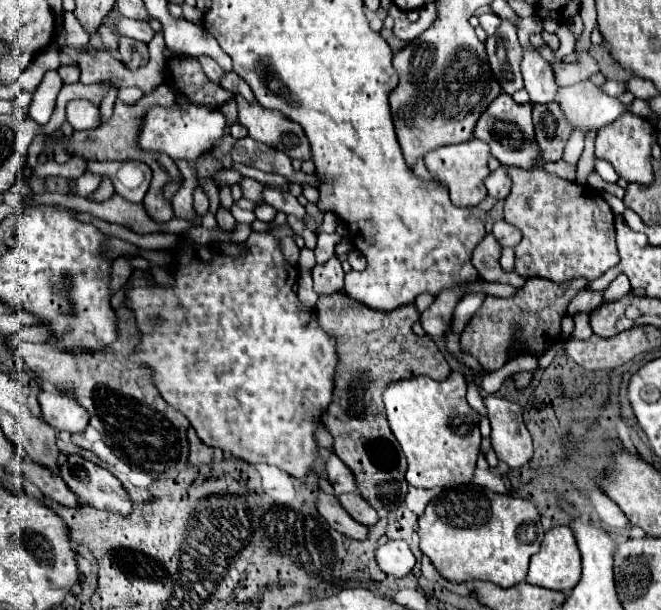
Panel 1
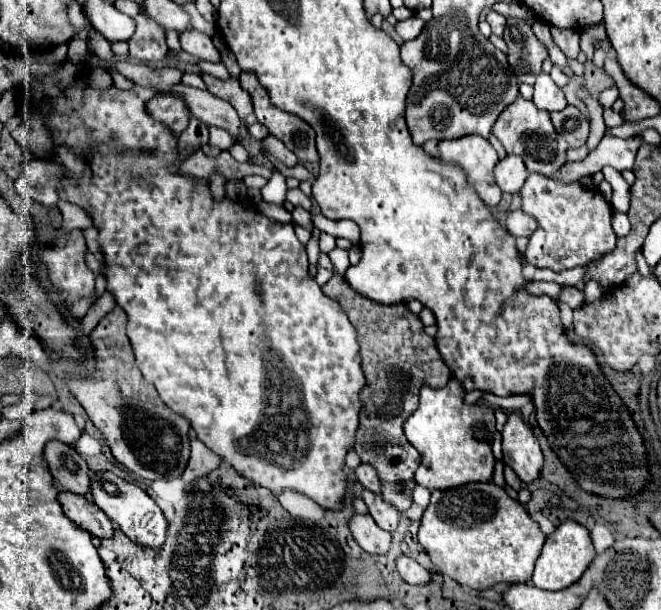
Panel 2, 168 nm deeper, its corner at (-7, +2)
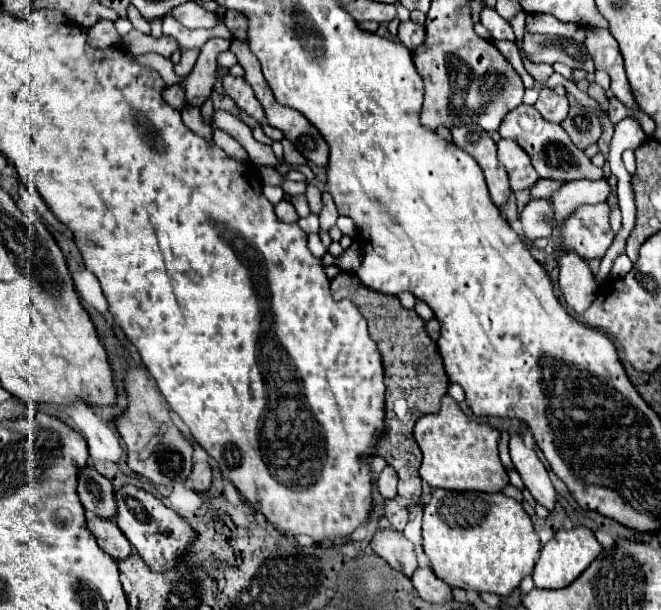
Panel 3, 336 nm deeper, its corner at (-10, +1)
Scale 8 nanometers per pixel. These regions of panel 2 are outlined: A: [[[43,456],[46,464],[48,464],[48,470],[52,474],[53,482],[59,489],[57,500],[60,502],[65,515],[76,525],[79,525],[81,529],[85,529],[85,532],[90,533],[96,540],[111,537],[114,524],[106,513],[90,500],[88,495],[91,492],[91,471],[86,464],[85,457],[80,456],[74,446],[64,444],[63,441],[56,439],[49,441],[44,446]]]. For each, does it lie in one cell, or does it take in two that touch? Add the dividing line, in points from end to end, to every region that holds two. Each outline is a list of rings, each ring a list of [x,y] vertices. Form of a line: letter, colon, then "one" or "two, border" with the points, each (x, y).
A: two, border (59, 489), (73, 492), (87, 495)

